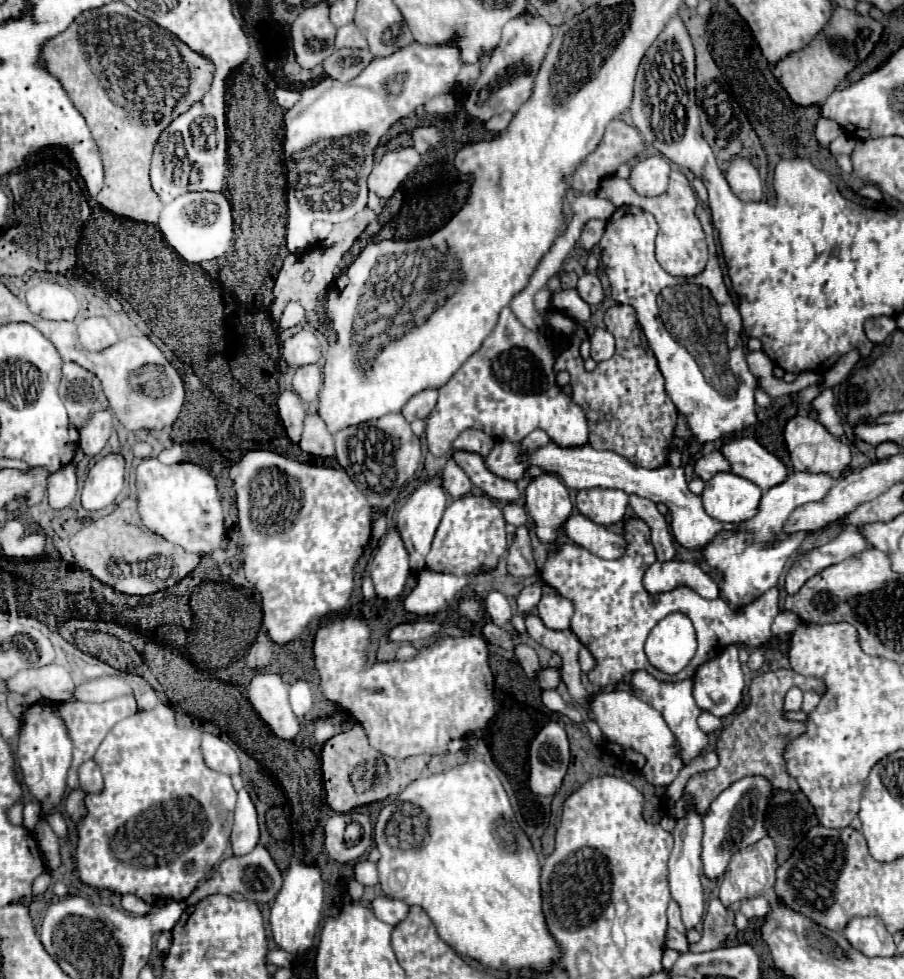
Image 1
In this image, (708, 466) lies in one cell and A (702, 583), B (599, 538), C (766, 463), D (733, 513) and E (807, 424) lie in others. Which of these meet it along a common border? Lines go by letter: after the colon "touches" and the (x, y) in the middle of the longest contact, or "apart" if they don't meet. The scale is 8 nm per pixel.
A: apart
B: apart
C: touches (725, 459)
D: touches (717, 472)
E: apart

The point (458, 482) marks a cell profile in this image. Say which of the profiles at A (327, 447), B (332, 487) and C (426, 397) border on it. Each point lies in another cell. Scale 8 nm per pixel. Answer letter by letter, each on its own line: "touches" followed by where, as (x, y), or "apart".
A: apart
B: apart
C: apart

